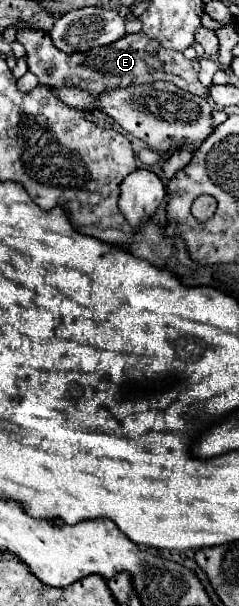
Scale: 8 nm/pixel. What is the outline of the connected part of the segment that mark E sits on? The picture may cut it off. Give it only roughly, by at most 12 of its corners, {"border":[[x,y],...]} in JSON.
{"border":[[17,22],[39,84],[97,96],[157,80],[207,96],[199,58],[149,54],[145,32],[103,52],[61,52]]}

